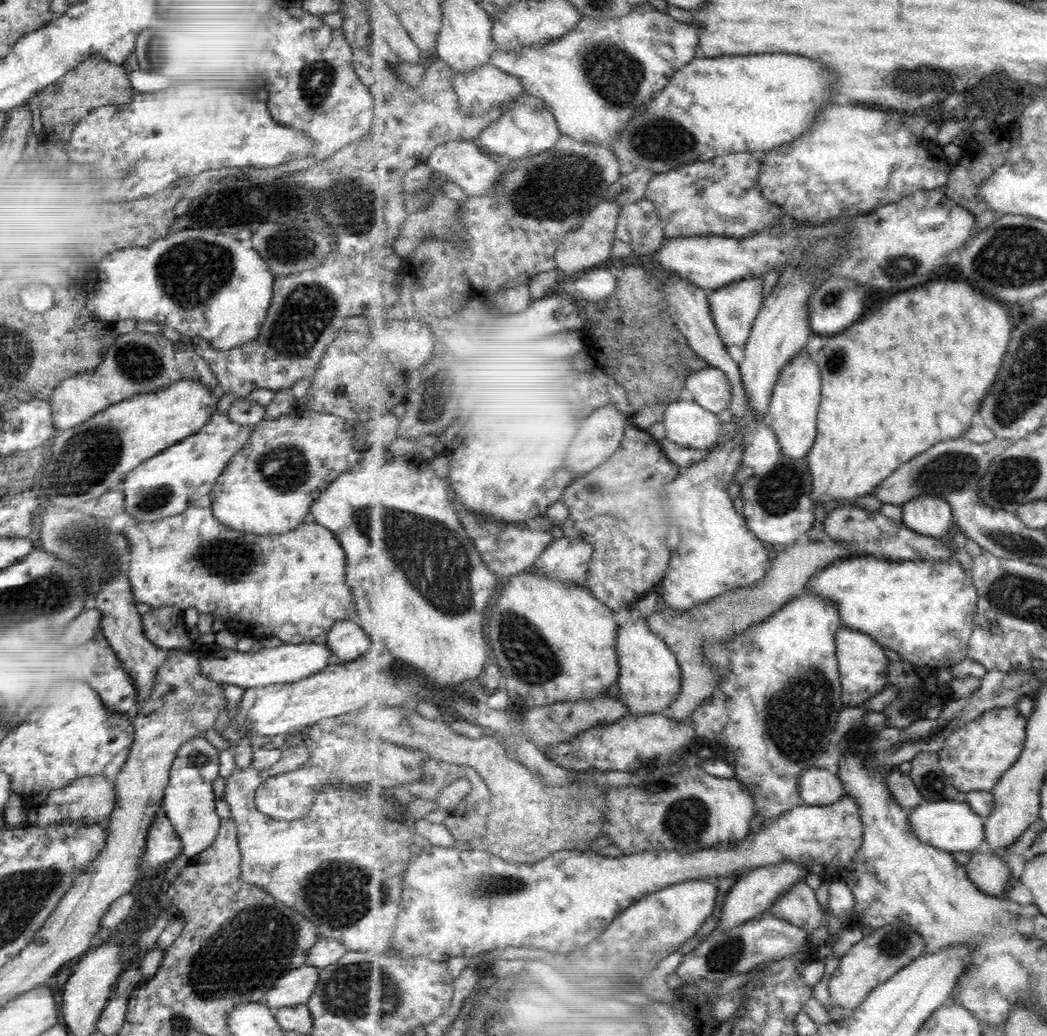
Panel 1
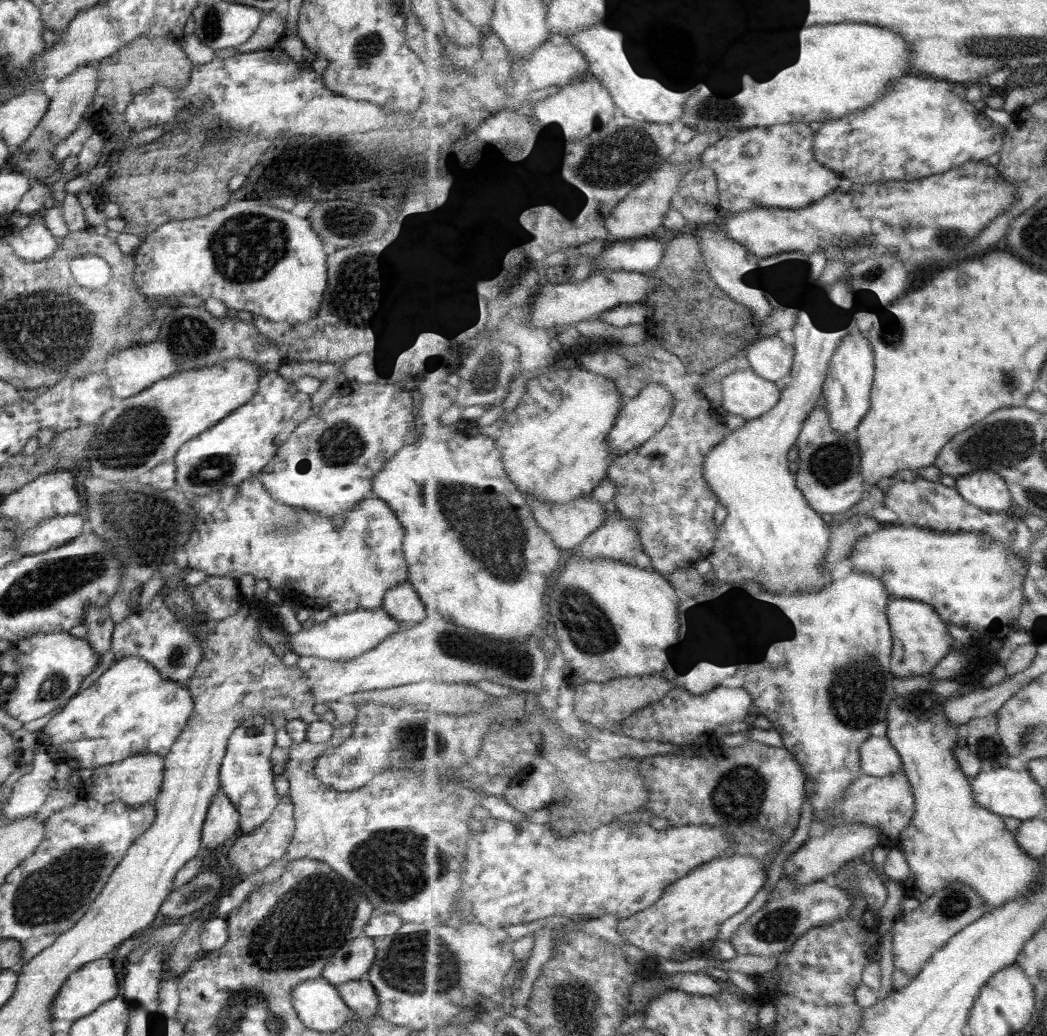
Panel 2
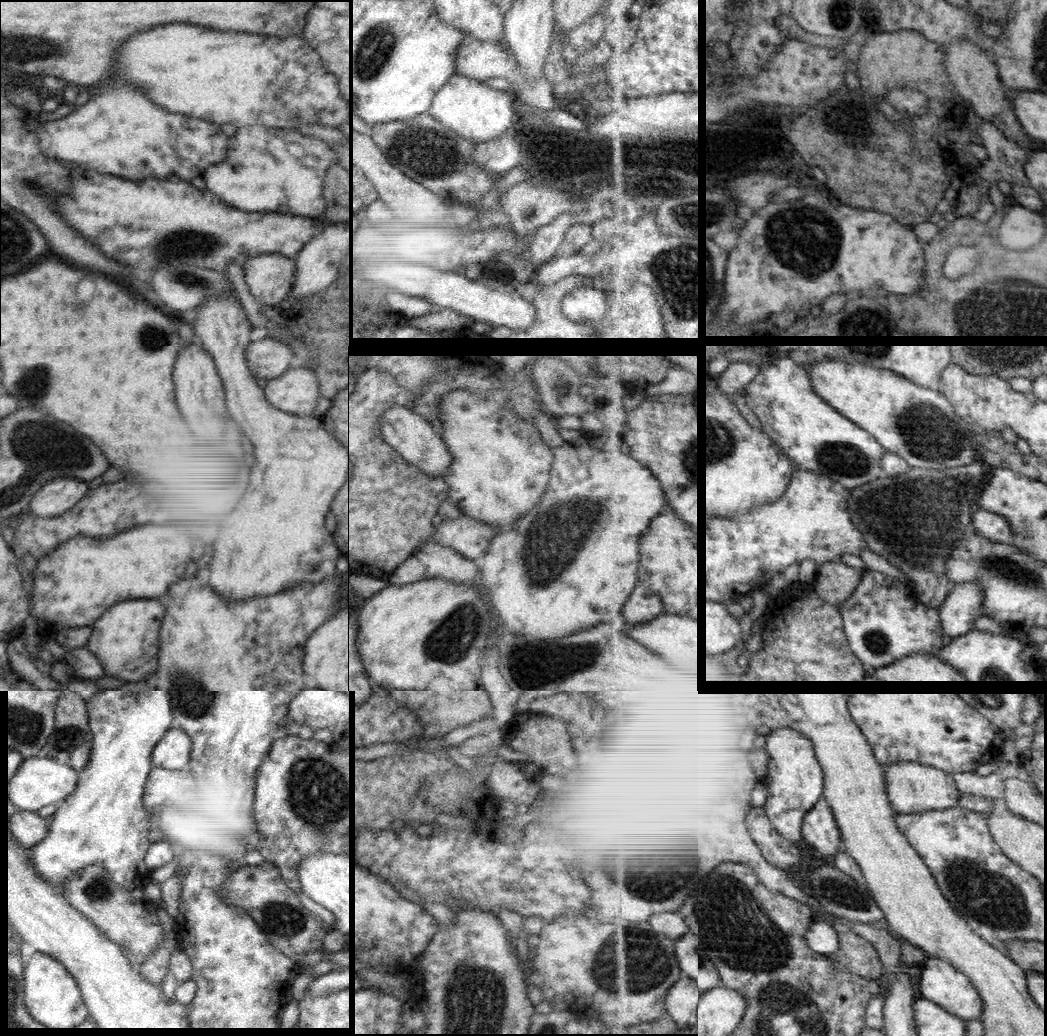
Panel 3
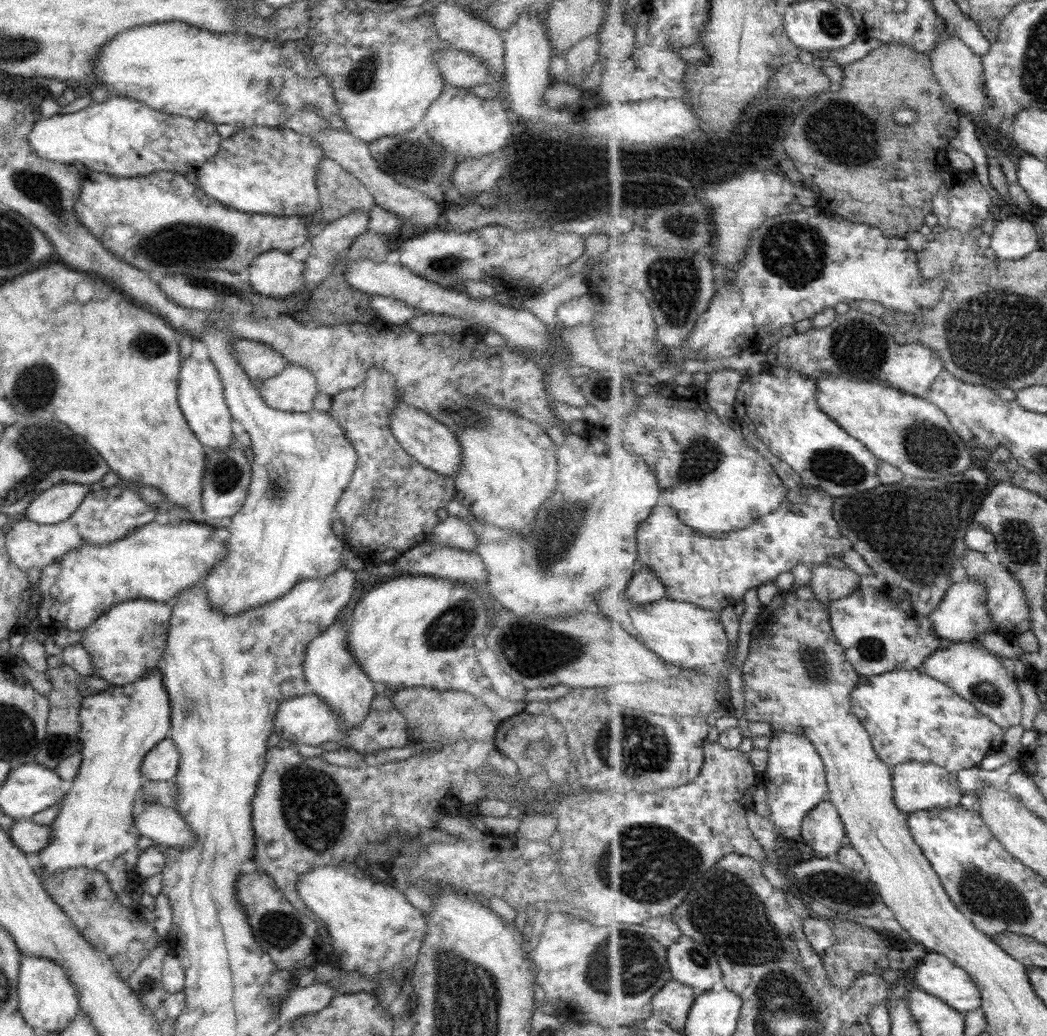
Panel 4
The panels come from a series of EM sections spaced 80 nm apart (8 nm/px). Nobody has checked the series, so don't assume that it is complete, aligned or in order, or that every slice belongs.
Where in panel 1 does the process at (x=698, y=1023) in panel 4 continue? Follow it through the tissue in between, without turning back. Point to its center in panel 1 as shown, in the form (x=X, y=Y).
(x=252, y=1026)

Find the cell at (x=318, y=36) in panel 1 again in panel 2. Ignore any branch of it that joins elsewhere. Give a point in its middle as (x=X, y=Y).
(x=345, y=18)

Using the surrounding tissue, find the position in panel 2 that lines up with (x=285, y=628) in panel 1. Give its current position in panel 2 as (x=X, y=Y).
(x=340, y=599)

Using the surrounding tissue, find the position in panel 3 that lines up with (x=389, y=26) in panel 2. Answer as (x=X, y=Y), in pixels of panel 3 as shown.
(x=660, y=18)

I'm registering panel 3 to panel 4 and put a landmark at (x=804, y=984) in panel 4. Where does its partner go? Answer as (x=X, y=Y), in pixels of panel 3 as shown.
(x=800, y=987)

